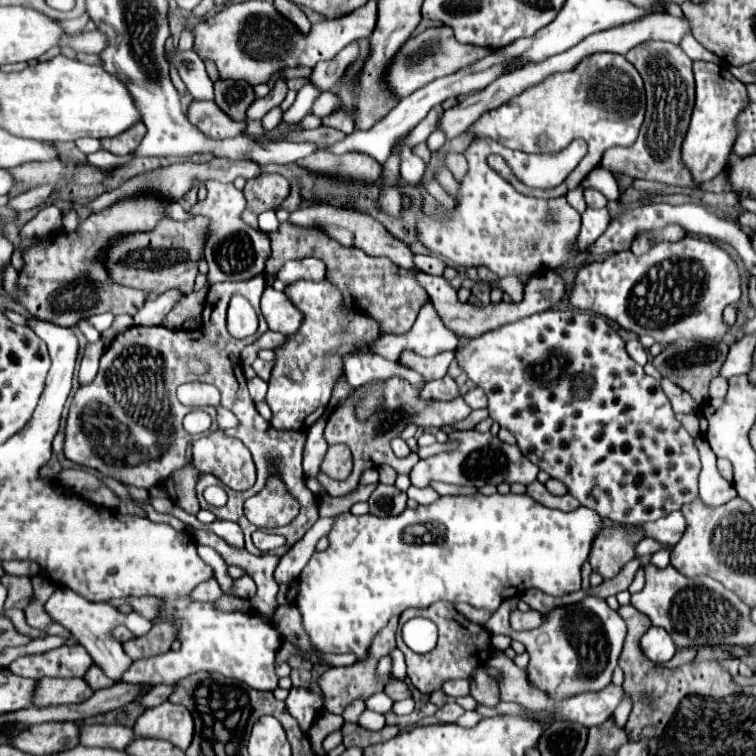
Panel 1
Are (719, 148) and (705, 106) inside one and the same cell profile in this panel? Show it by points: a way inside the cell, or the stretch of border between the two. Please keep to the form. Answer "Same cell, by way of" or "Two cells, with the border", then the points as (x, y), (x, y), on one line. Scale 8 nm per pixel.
Same cell, by way of (715, 127)

